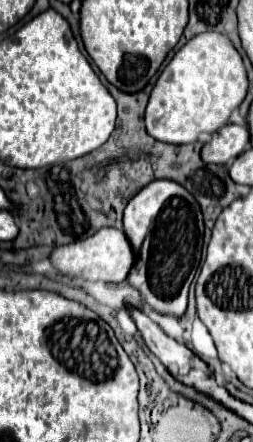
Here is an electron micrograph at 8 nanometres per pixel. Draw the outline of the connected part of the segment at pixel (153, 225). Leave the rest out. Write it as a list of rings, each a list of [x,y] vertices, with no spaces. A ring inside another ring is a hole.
[[[158,179],[146,185],[126,205],[124,233],[136,257],[128,273],[128,283],[138,289],[142,301],[154,311],[172,317],[182,317],[188,305],[188,289],[202,255],[204,223],[198,203],[178,183]],[[142,235],[146,235],[144,241]]]

